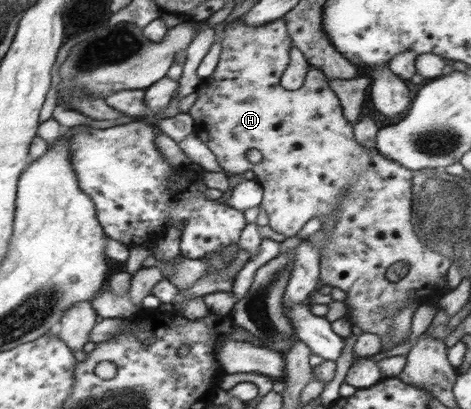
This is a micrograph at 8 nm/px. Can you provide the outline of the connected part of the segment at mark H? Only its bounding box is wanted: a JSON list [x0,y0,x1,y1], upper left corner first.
[188,18,452,351]

